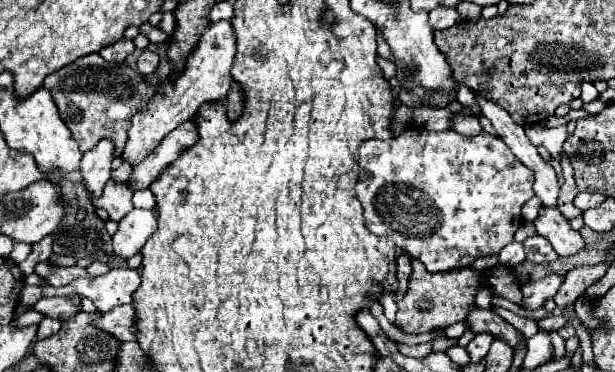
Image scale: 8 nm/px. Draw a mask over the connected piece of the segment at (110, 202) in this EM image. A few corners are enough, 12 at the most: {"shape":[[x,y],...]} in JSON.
{"shape":[[110,179],[100,197],[96,207],[120,221],[132,205],[130,181]]}

